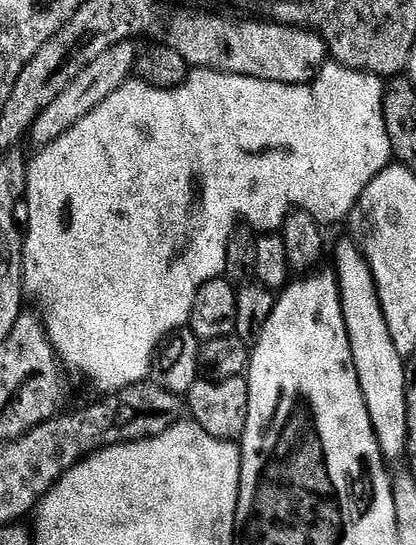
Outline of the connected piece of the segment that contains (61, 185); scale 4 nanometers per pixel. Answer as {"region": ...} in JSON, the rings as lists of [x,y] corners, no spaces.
{"region":[[[335,62],[325,63],[320,69],[320,73],[310,81],[309,84],[283,84],[282,82],[266,82],[258,78],[250,78],[249,76],[235,76],[234,74],[226,74],[225,72],[215,72],[214,70],[206,70],[198,68],[189,71],[187,80],[180,85],[179,88],[151,88],[149,84],[141,84],[139,82],[129,82],[120,87],[114,94],[110,94],[110,98],[106,98],[106,102],[102,102],[94,110],[90,110],[90,114],[86,114],[86,118],[82,118],[82,122],[78,122],[78,126],[74,126],[70,130],[66,130],[66,134],[62,134],[60,138],[54,142],[43,145],[39,149],[40,152],[36,157],[31,157],[28,165],[28,191],[26,193],[26,208],[28,204],[28,228],[23,233],[24,238],[24,290],[29,297],[40,296],[40,308],[45,328],[48,329],[48,338],[52,341],[52,347],[56,349],[56,355],[69,369],[73,368],[76,372],[81,372],[94,387],[97,393],[111,394],[120,392],[123,388],[128,388],[132,384],[143,384],[149,379],[152,370],[152,358],[156,355],[156,349],[160,346],[160,341],[165,335],[176,331],[178,326],[184,326],[192,319],[192,307],[194,306],[194,298],[198,294],[198,290],[202,290],[202,286],[211,280],[219,280],[225,275],[224,267],[226,266],[226,250],[227,242],[231,234],[241,223],[242,218],[246,221],[247,226],[255,229],[260,234],[276,234],[281,231],[283,222],[288,213],[293,209],[304,209],[316,219],[321,226],[327,224],[336,224],[347,221],[349,214],[354,210],[354,206],[358,202],[358,198],[362,198],[362,190],[366,190],[366,186],[370,186],[370,182],[384,168],[388,167],[393,159],[392,147],[390,146],[390,138],[386,134],[386,118],[384,117],[384,89],[385,81],[381,77],[376,76],[372,72],[359,72],[353,68],[347,68]]]}

